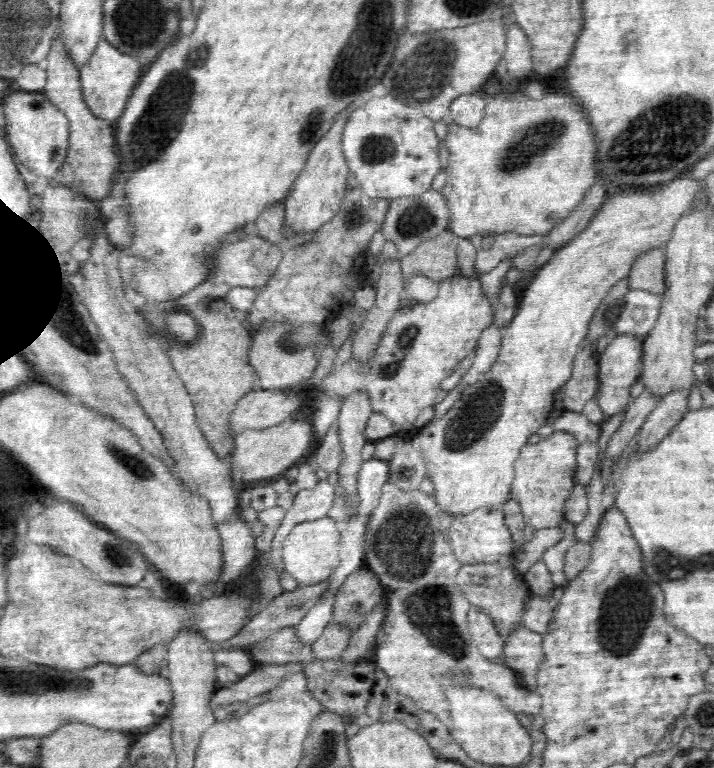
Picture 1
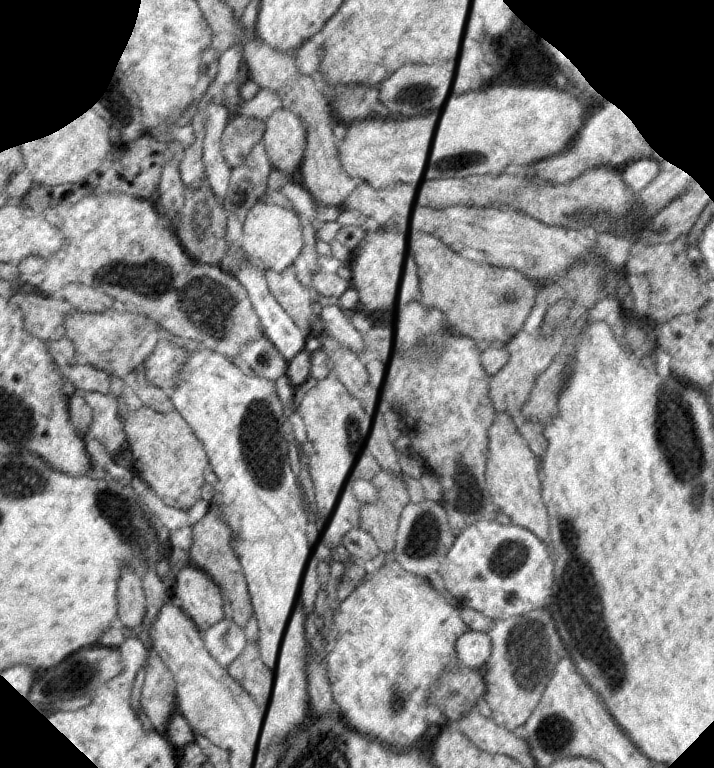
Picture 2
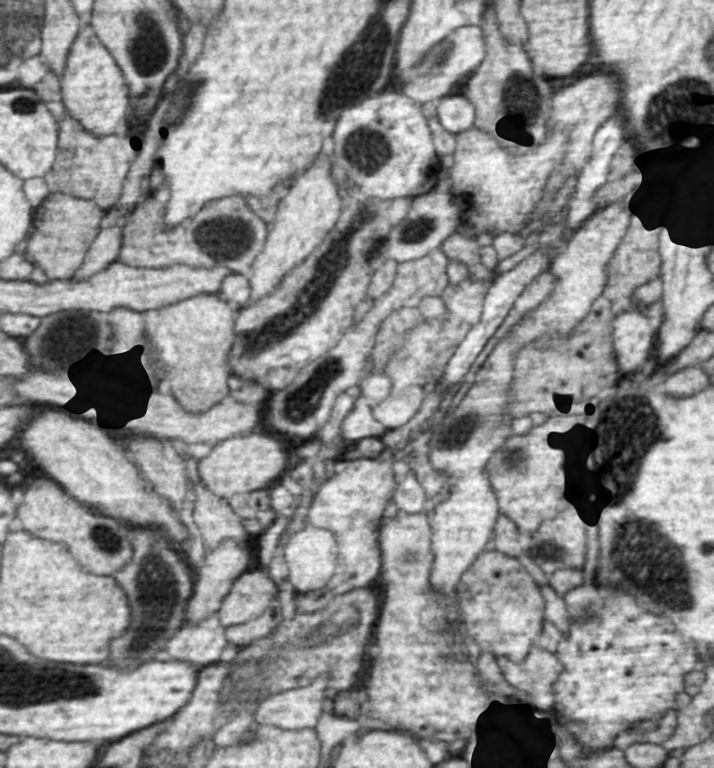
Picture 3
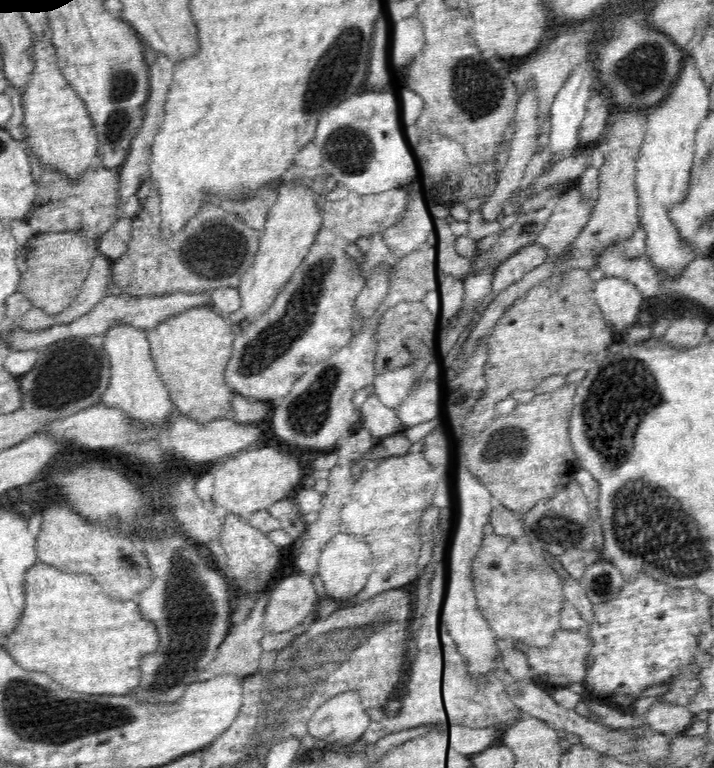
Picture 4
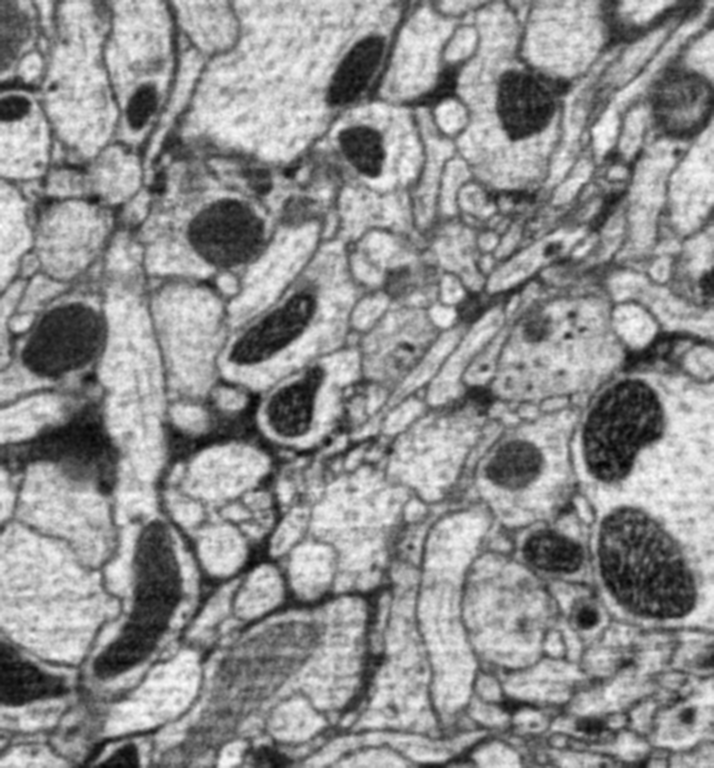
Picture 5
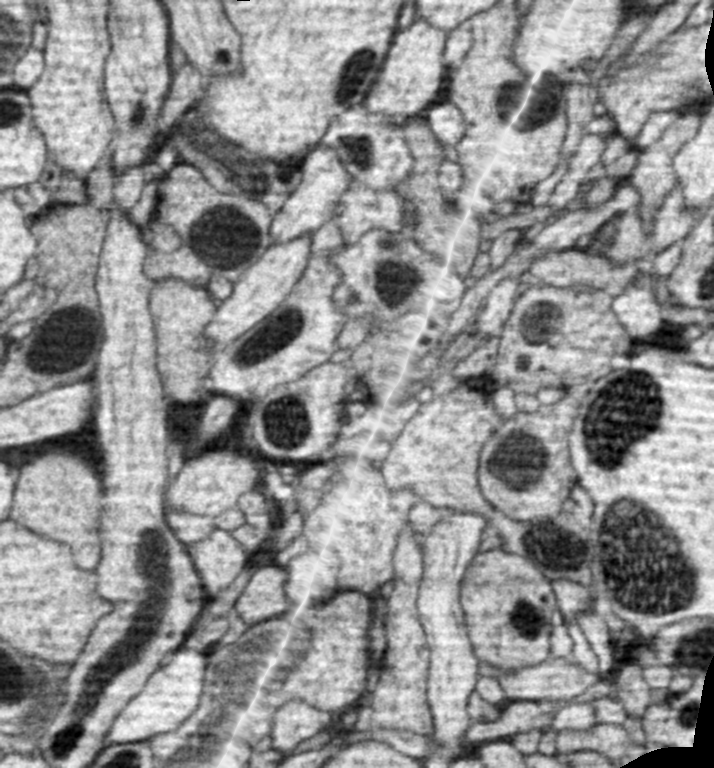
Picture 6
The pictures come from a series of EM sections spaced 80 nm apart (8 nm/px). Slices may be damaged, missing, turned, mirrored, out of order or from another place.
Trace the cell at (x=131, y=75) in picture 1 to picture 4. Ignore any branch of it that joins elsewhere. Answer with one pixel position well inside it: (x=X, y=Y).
(x=60, y=133)

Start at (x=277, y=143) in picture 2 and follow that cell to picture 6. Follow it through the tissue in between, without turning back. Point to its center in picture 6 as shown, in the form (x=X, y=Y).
(x=266, y=597)

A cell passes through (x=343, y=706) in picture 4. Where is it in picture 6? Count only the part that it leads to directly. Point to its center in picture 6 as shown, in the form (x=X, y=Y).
(x=297, y=722)

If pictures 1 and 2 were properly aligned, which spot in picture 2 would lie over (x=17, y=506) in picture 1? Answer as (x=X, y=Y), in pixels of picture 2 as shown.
(x=496, y=52)

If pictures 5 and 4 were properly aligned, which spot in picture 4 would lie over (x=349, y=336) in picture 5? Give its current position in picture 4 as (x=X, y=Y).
(x=351, y=336)

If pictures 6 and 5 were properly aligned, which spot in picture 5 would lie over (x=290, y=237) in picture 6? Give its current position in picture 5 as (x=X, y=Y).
(x=292, y=232)

